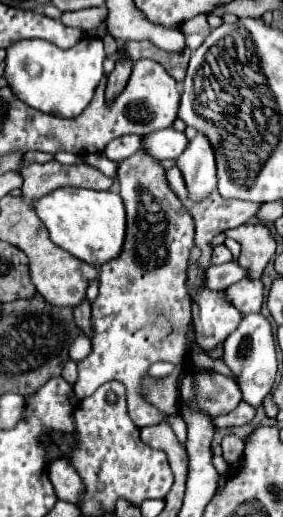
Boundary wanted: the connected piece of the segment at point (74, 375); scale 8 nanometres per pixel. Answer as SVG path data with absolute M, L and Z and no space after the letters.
M69 360L65 366L63 366L63 370L61 370L61 376L73 386L78 379L78 368L77 363L73 362L73 360Z

